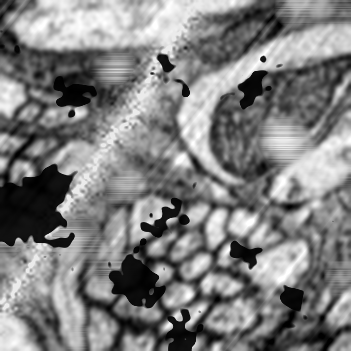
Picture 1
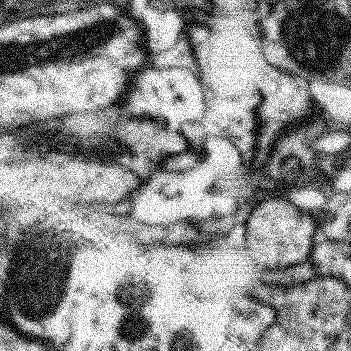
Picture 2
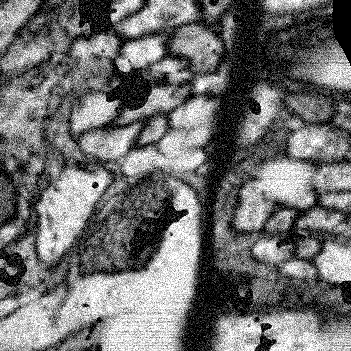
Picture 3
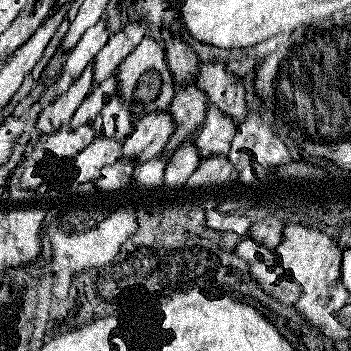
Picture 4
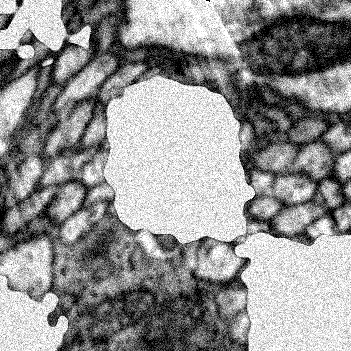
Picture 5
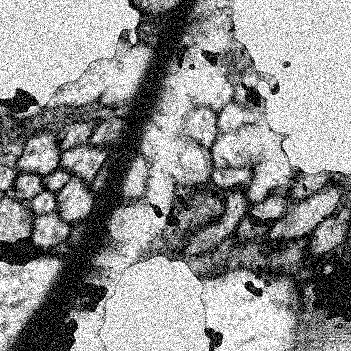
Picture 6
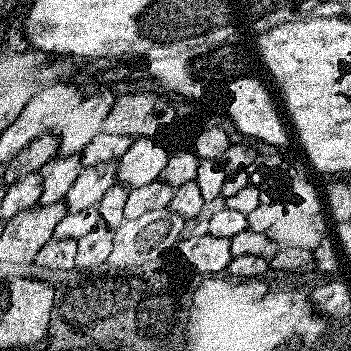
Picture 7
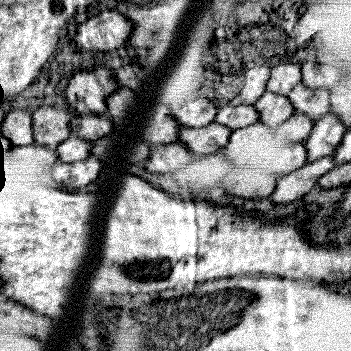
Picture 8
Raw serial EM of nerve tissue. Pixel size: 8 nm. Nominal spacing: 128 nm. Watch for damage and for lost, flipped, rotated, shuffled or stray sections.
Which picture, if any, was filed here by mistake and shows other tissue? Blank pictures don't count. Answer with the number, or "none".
2

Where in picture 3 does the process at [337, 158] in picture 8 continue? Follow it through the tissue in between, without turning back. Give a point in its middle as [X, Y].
[159, 98]

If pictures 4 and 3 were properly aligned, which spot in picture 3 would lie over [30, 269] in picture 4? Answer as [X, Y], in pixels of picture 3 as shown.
[63, 299]

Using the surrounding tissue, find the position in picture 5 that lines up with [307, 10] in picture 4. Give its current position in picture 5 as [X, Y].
[310, 0]

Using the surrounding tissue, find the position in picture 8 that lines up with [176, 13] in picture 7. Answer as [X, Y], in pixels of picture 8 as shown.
[165, 328]

